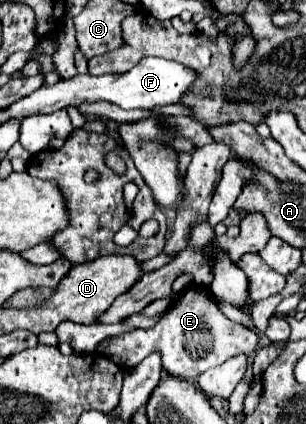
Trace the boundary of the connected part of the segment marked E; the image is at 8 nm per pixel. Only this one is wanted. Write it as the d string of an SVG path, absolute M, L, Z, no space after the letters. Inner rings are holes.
M196 285L184 289L178 301L166 311L166 315L152 329L136 329L126 335L113 337L104 355L122 367L132 368L138 365L152 351L162 355L162 365L168 373L182 379L196 379L204 371L222 365L226 359L244 353L250 355L258 345L258 335L252 329L246 329L218 309L212 301L212 295L206 289Z

